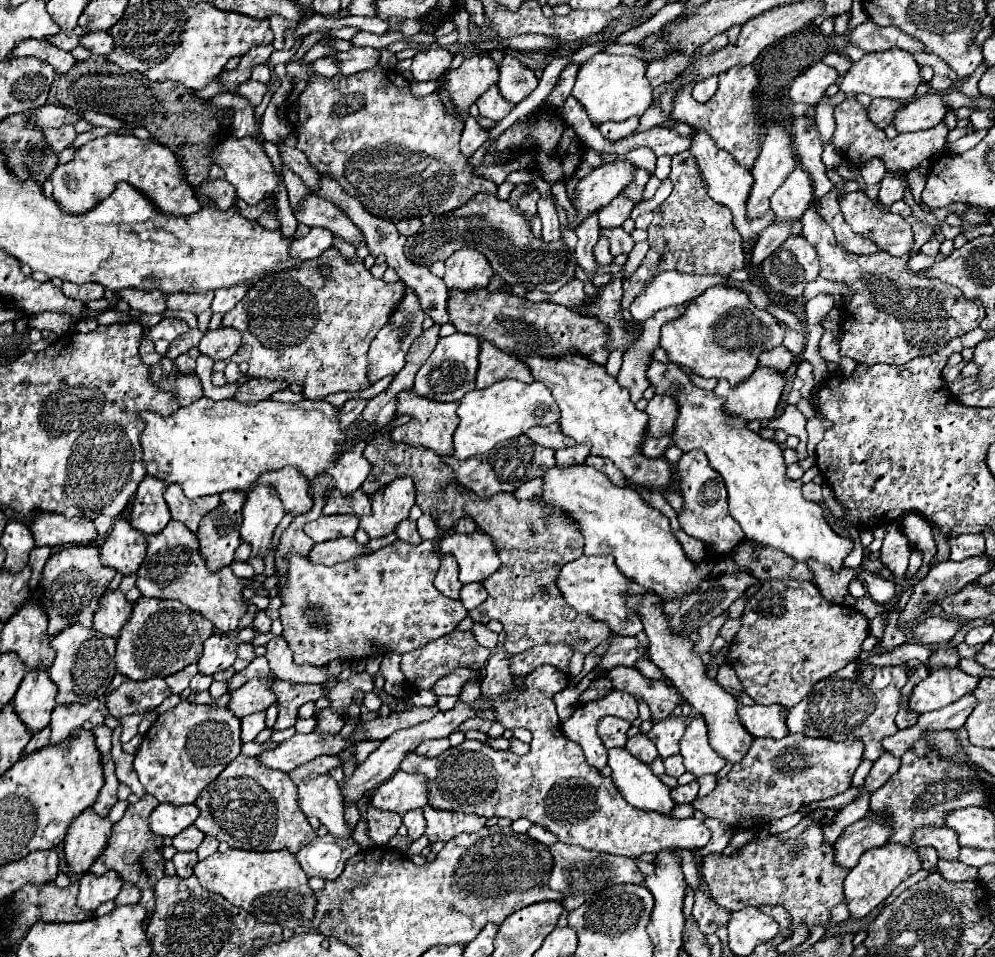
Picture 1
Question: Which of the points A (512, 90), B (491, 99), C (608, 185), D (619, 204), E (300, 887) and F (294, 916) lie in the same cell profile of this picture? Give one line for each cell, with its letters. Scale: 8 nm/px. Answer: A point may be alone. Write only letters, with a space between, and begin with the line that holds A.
A
B
C
D
E F

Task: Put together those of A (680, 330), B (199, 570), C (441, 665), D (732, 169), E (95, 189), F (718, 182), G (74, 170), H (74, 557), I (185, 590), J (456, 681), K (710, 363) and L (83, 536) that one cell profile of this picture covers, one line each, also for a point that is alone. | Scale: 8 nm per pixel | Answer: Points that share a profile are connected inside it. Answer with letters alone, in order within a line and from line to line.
A K
B I
C
D F
E G
H
J
L

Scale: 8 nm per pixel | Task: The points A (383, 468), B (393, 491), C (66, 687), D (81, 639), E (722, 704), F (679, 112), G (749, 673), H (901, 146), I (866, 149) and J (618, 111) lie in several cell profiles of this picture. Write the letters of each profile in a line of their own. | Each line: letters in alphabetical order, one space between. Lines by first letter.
A
B
C D
E
F
G
H I
J

